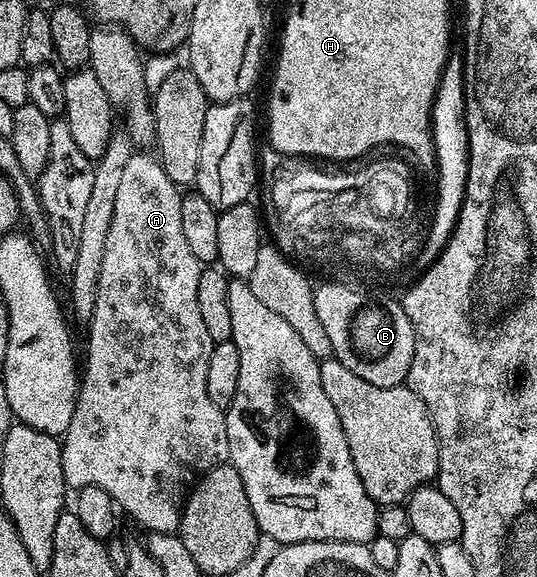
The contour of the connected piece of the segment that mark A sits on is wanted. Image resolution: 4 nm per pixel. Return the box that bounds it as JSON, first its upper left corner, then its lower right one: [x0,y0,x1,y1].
[61,153,230,533]

